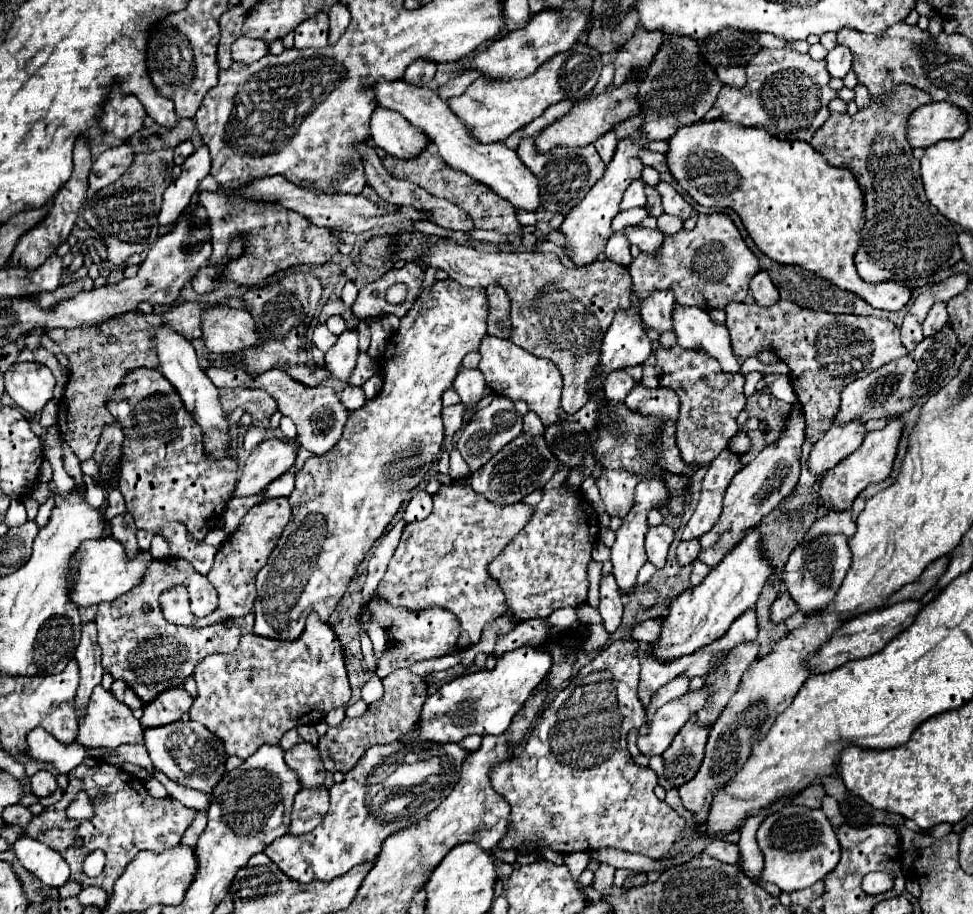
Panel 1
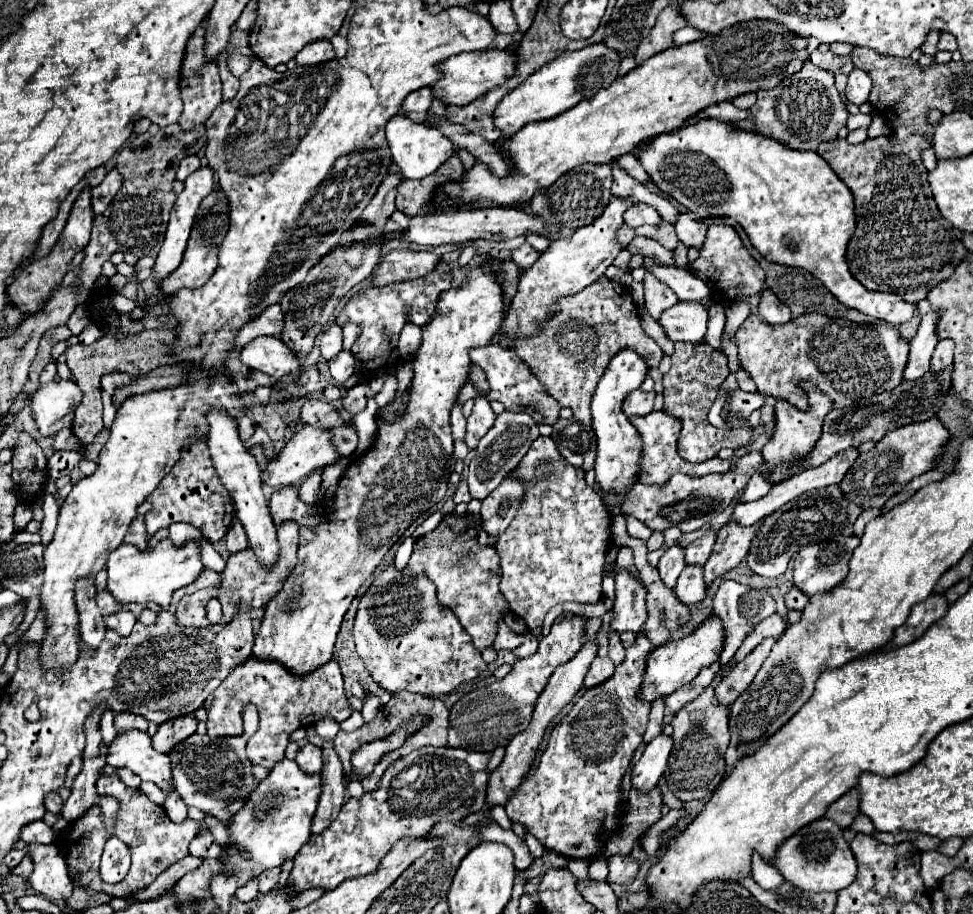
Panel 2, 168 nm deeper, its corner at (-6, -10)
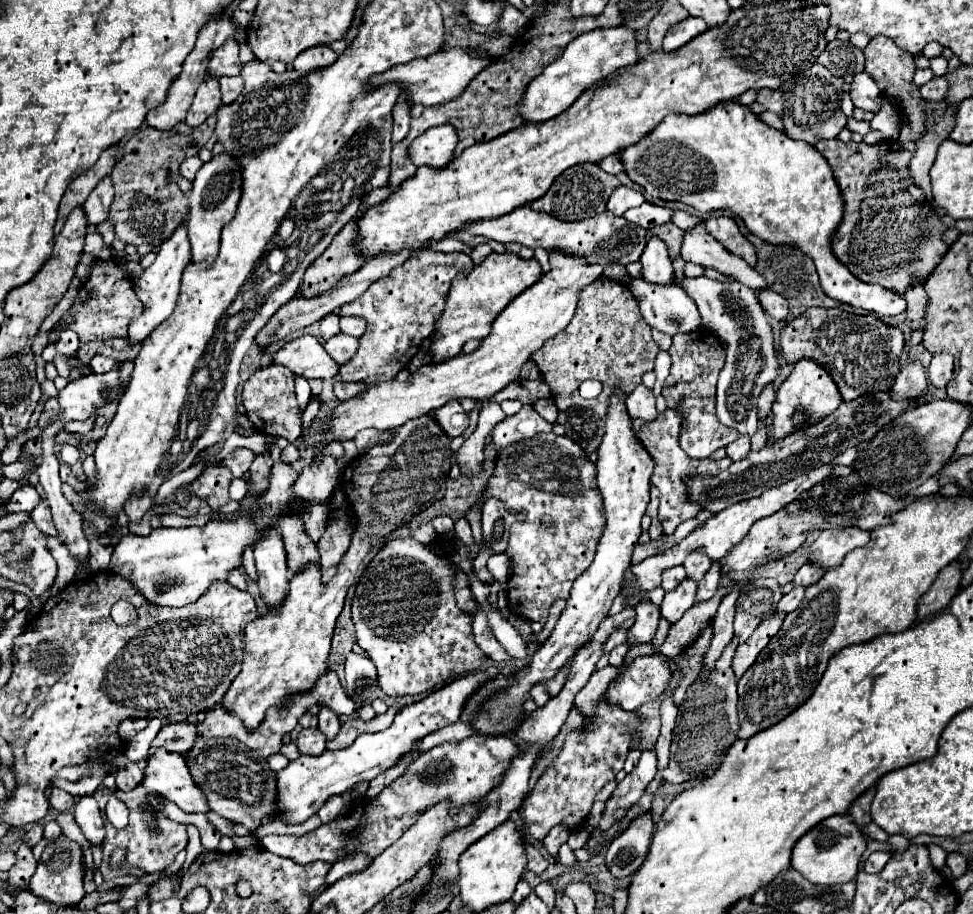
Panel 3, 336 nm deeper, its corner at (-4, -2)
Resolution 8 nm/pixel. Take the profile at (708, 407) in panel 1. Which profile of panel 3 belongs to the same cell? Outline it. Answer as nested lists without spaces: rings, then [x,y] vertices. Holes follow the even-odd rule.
[[[697,329],[693,333],[679,333],[673,337],[673,345],[669,349],[671,355],[671,373],[663,387],[663,397],[669,409],[675,409],[683,415],[681,427],[681,449],[695,459],[709,457],[715,449],[727,447],[739,438],[735,429],[719,423],[715,415],[715,385],[717,375],[725,365],[725,349],[717,335],[709,329]]]

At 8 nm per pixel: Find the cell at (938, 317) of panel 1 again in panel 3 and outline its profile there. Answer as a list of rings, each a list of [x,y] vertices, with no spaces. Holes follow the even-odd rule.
[[[935,353],[929,365],[929,383],[935,389],[945,389],[953,379],[953,357],[949,353]]]

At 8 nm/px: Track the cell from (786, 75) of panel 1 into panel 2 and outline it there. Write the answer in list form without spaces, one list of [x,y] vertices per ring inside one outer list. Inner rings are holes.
[[[807,61],[799,73],[785,77],[777,87],[757,91],[757,103],[749,109],[747,119],[755,125],[755,133],[759,135],[773,137],[789,149],[815,151],[819,143],[837,139],[839,129],[849,119],[849,111],[833,83],[833,75]]]

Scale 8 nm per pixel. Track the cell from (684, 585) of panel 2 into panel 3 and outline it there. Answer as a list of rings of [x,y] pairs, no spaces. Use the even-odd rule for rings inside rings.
[[[685,579],[675,591],[665,593],[665,599],[661,603],[661,617],[669,623],[675,623],[683,617],[683,613],[695,603],[695,591],[697,583],[691,579]]]

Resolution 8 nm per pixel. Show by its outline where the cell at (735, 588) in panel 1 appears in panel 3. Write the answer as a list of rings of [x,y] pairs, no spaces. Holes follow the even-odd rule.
[[[663,655],[637,657],[609,683],[603,697],[625,711],[635,711],[643,703],[657,699],[671,681],[673,663],[667,661]]]

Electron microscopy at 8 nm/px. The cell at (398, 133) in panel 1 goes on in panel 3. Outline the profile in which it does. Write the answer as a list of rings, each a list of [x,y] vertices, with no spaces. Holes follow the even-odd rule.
[[[437,125],[413,141],[409,157],[417,167],[427,165],[433,169],[443,169],[453,159],[457,141],[457,131],[451,125]]]

